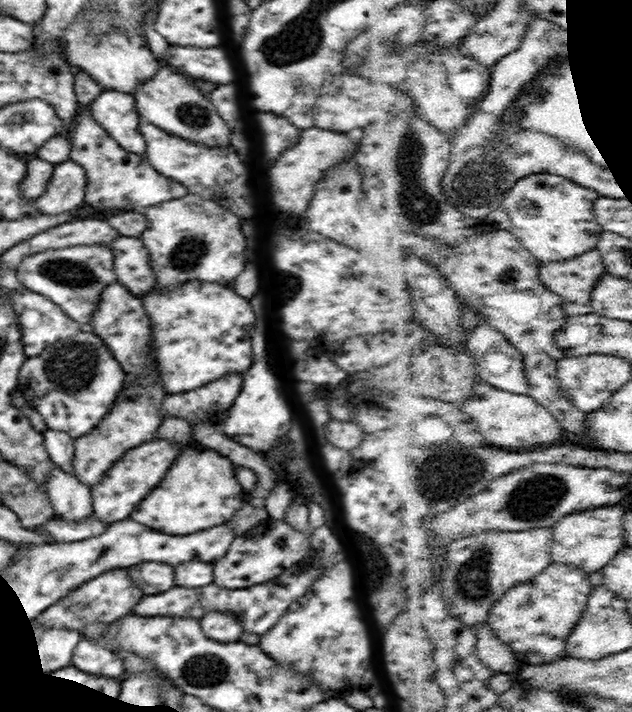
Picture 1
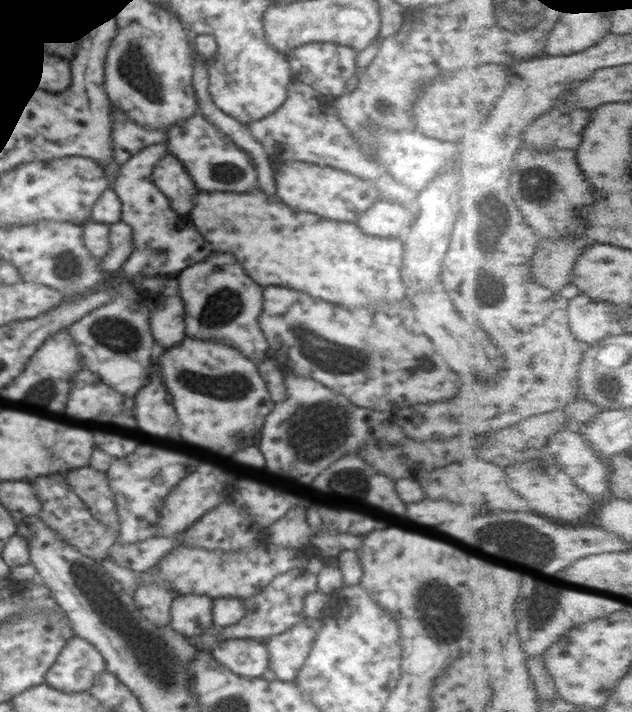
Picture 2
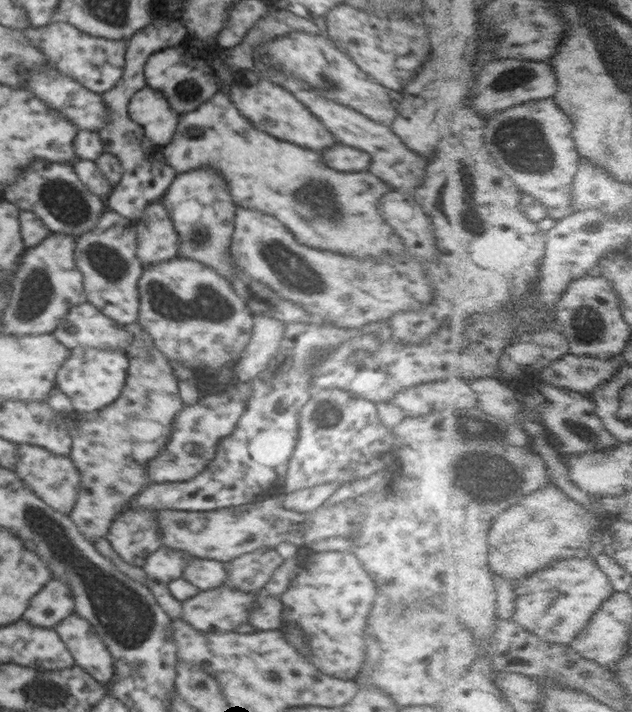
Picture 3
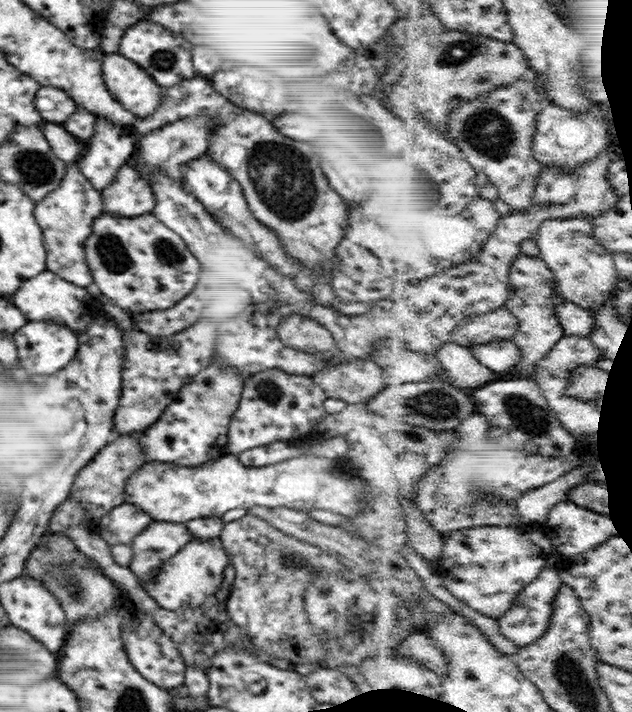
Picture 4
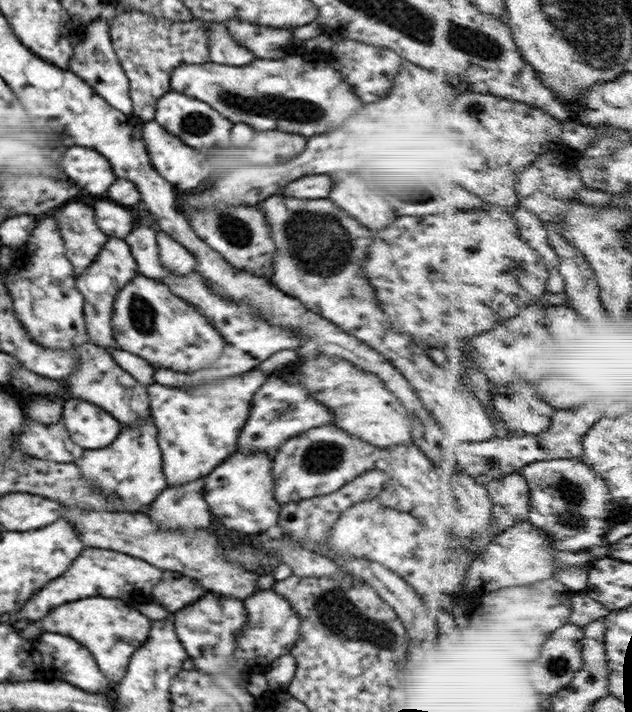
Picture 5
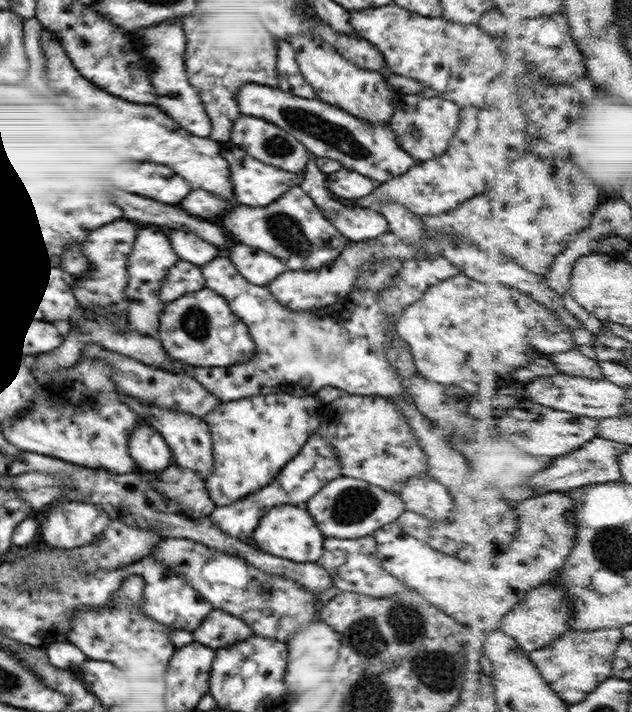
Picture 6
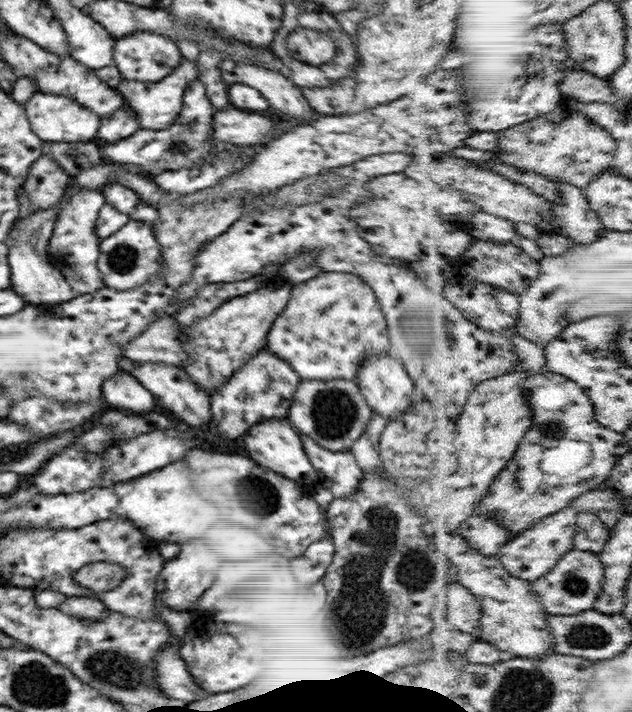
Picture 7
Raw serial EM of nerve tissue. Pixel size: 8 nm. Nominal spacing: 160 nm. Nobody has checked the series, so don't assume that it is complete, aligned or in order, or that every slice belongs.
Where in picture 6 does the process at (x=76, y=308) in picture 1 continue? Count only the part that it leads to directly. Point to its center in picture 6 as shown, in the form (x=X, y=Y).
(x=186, y=277)

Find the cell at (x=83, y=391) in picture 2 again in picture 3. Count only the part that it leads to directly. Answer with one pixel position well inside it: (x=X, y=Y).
(x=84, y=327)

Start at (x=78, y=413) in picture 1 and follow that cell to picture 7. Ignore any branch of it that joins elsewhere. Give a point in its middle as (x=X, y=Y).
(x=123, y=390)

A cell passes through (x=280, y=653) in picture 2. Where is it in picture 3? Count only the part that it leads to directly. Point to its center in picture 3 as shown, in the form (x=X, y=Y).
(x=268, y=616)

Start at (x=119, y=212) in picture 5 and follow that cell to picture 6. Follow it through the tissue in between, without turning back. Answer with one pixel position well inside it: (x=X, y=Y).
(x=191, y=249)

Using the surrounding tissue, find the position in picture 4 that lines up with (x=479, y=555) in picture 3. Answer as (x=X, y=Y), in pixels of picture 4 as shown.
(x=417, y=530)

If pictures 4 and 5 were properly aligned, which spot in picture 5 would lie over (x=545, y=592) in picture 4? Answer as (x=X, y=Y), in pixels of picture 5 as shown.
(x=582, y=640)

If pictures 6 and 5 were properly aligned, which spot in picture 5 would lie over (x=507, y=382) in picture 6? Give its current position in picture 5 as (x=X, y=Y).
(x=475, y=329)

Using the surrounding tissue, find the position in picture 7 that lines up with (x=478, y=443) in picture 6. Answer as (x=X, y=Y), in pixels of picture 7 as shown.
(x=434, y=328)

